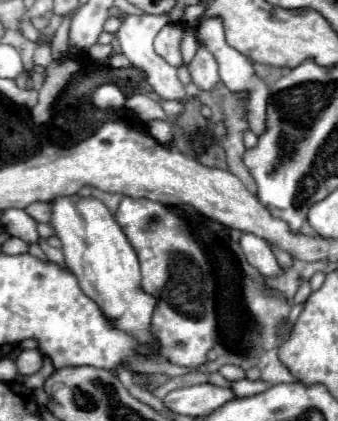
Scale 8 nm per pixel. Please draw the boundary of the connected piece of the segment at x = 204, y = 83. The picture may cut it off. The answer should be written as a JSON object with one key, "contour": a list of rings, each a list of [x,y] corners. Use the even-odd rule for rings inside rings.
{"contour":[[[199,46],[197,50],[197,56],[191,64],[187,64],[189,72],[191,72],[191,78],[193,78],[193,84],[199,88],[199,90],[213,90],[215,84],[219,82],[219,74],[217,74],[217,62],[215,58],[211,58],[211,52],[209,50],[203,50],[203,46]]]}

